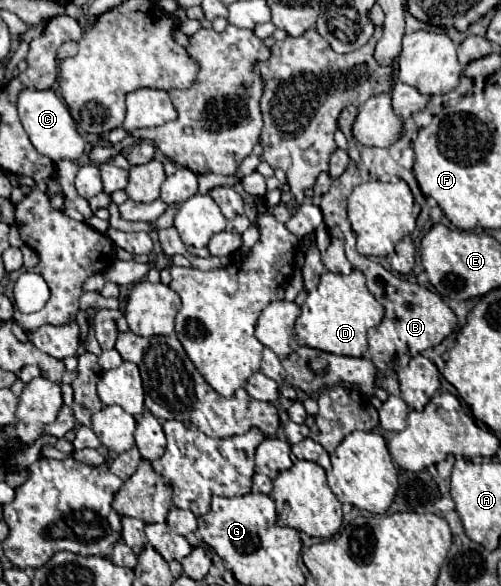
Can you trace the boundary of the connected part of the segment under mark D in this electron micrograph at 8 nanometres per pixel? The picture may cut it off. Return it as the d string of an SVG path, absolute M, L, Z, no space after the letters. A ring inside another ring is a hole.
M353 269L351 275L323 273L319 287L307 295L295 323L299 345L335 355L363 357L367 353L367 329L377 327L383 313L383 305L365 287L365 275L361 271Z

